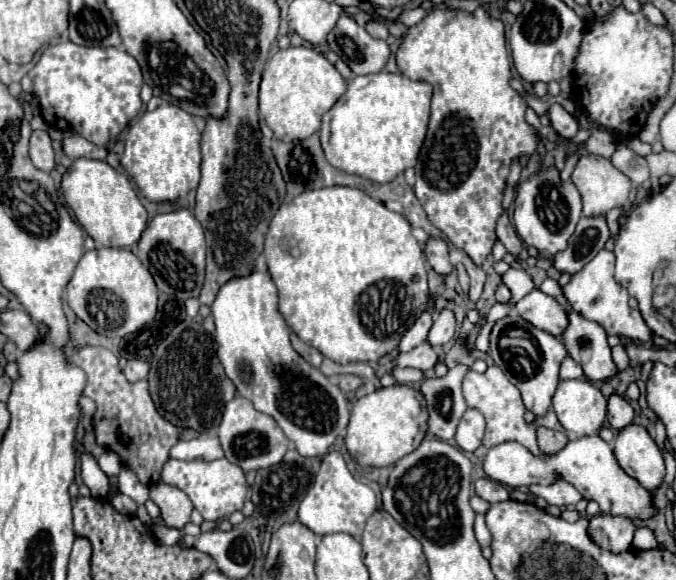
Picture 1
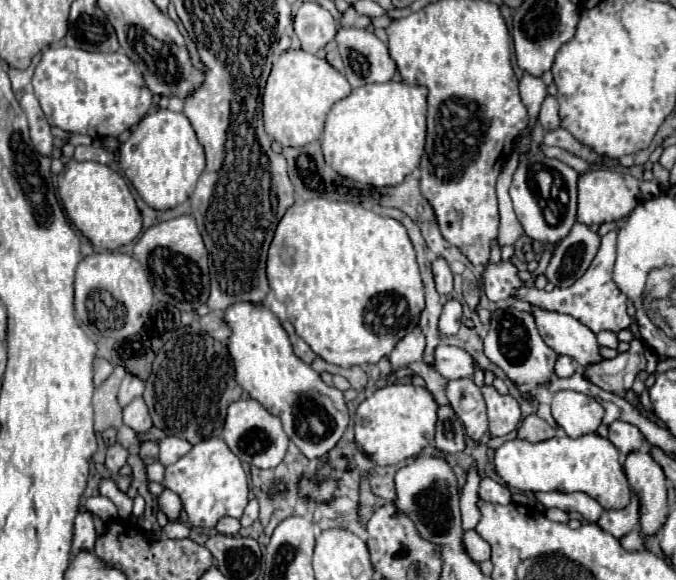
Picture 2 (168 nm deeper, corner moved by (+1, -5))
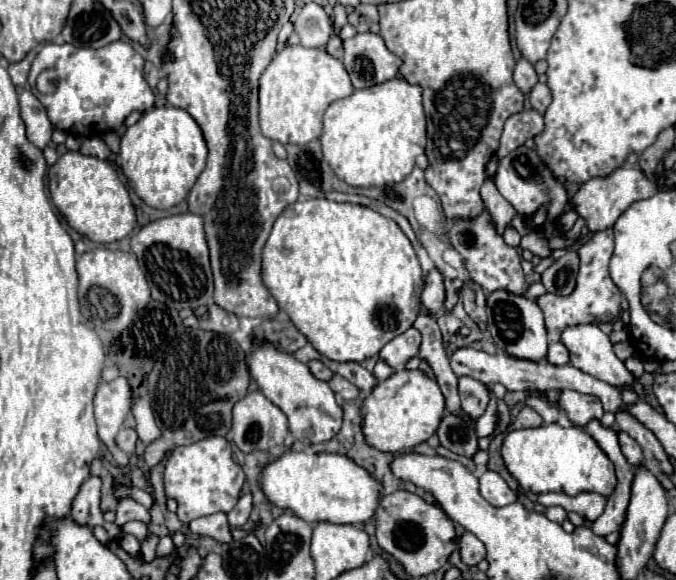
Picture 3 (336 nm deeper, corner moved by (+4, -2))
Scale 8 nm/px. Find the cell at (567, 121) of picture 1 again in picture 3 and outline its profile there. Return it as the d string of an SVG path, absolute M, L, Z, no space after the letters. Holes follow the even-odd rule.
M538 82L538 84L532 88L532 92L530 92L530 104L532 104L532 108L534 108L534 110L538 110L540 114L544 114L550 102L552 102L550 88L548 88L546 84Z

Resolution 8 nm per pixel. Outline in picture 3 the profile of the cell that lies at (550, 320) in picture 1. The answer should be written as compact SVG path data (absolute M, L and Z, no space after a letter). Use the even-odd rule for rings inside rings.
M582 324L582 326L566 328L562 332L562 344L570 352L570 364L572 366L576 366L578 370L582 370L582 372L586 372L586 374L590 374L602 382L608 382L610 386L614 386L618 390L624 390L624 386L632 386L632 390L642 398L642 384L638 382L638 378L632 372L628 372L624 362L616 358L610 338L596 324Z

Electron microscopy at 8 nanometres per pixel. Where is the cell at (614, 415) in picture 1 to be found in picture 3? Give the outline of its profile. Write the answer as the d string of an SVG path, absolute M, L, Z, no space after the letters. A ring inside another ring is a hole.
M618 432L618 434L620 434L620 446L622 446L622 452L624 452L624 456L628 458L628 462L630 462L632 466L640 466L640 464L644 462L644 456L642 456L640 446L638 446L628 434L624 434L624 432Z

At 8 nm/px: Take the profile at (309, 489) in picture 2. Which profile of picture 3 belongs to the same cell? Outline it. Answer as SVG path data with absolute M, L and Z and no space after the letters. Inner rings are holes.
M286 450L280 458L266 464L260 474L260 488L274 506L290 510L306 522L326 520L326 522L334 522L334 524L364 524L364 522L372 520L376 514L376 506L380 502L380 494L382 494L382 482L376 480L372 474L368 474L352 458L348 458L344 454L330 454L330 452L310 454L310 452L302 452L302 450Z

